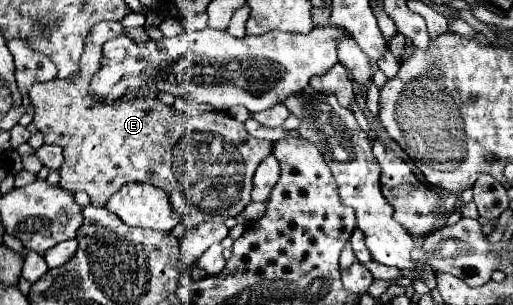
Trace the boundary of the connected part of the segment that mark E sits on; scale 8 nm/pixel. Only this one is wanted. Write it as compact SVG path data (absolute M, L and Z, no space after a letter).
M102 21L98 23L98 27L94 27L86 39L86 49L82 53L82 59L80 59L80 71L78 71L78 77L74 79L52 79L52 81L46 81L46 83L36 83L32 89L30 89L30 101L36 109L36 115L34 115L34 125L44 133L44 139L46 143L50 145L60 145L64 149L64 165L60 169L60 181L66 189L70 191L86 191L92 199L94 205L104 205L122 185L126 183L150 183L154 187L160 187L164 189L168 195L170 195L170 205L182 215L182 223L188 225L188 227L196 227L198 223L204 223L204 221L226 221L226 217L236 217L244 211L244 207L250 203L250 191L252 191L252 175L256 171L256 167L262 163L262 159L266 159L270 153L272 153L272 143L270 141L264 141L264 139L256 139L252 137L246 127L242 123L238 123L230 111L208 111L208 119L194 119L194 117L184 117L180 111L176 111L174 105L166 105L162 103L156 95L142 95L142 99L118 99L118 103L102 103L102 99L94 99L94 95L90 95L88 87L90 87L90 79L92 75L96 75L100 69L102 69L102 45L114 37L120 35L129 36L136 43L145 43L151 39L146 33L144 27L134 27L134 29L128 29L128 27L122 27L122 23L116 23L116 21Z

